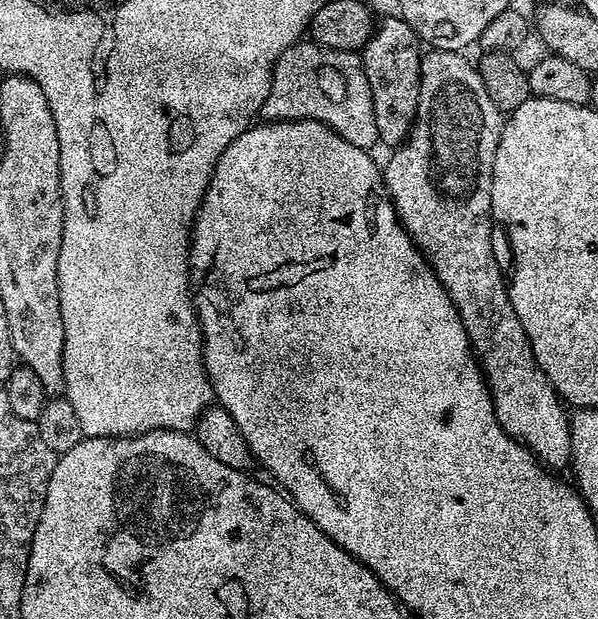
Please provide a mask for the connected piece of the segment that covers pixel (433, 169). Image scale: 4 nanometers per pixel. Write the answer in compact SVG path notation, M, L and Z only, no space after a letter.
M430 50L422 57L422 77L420 78L420 98L418 99L418 115L414 118L414 124L410 127L408 138L393 149L394 152L387 158L386 164L382 168L382 182L384 191L390 198L394 210L398 214L399 221L406 233L409 234L414 245L417 246L422 256L430 263L430 268L436 274L436 278L446 287L446 293L450 295L450 300L456 306L460 314L462 324L466 327L466 333L470 339L470 347L480 357L482 371L486 382L490 386L490 396L494 400L494 413L500 422L500 426L514 439L522 441L539 461L547 469L559 470L570 464L570 416L568 408L560 399L557 390L552 386L552 382L540 370L536 358L532 354L532 346L524 334L524 326L520 326L520 318L516 318L516 310L512 310L512 302L508 298L506 281L503 277L500 266L494 257L494 247L492 246L492 221L490 219L490 203L492 202L492 166L496 158L496 146L500 146L500 134L504 123L504 113L488 98L488 90L484 90L484 82L480 78L477 67L473 63L469 64L465 60L462 52L448 52L445 50Z

